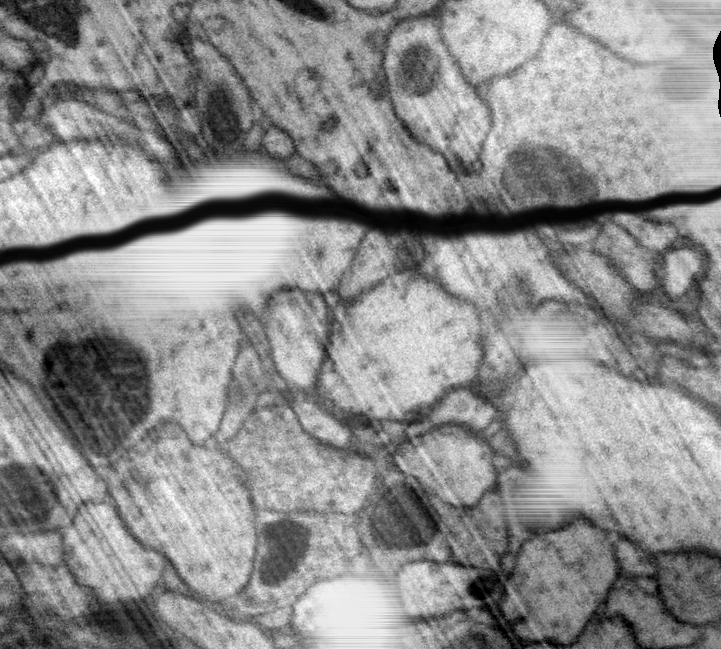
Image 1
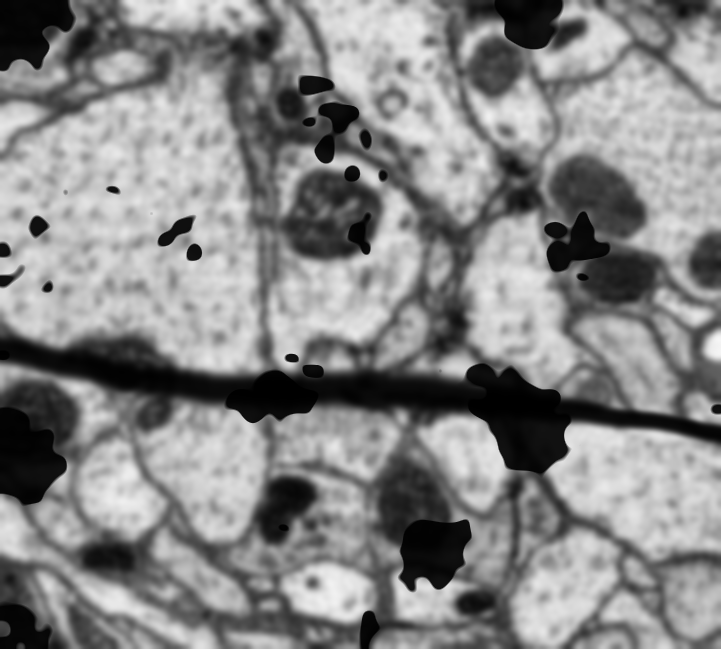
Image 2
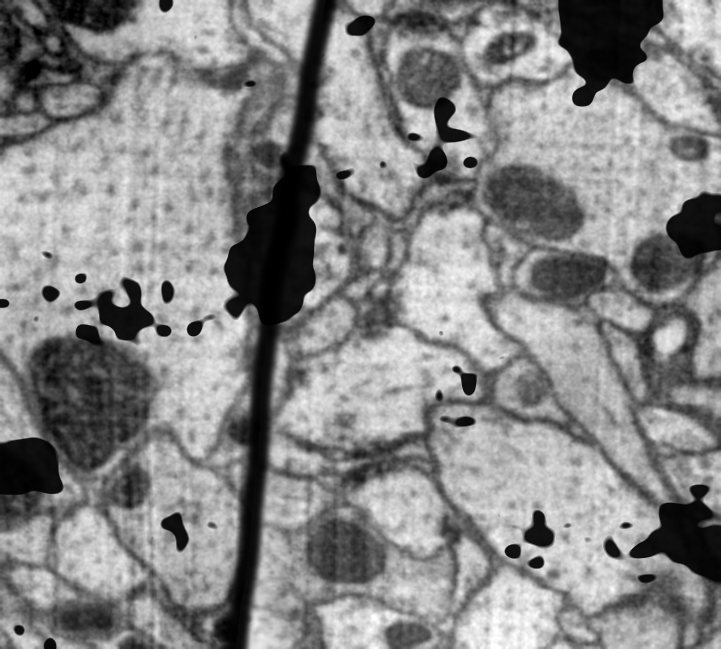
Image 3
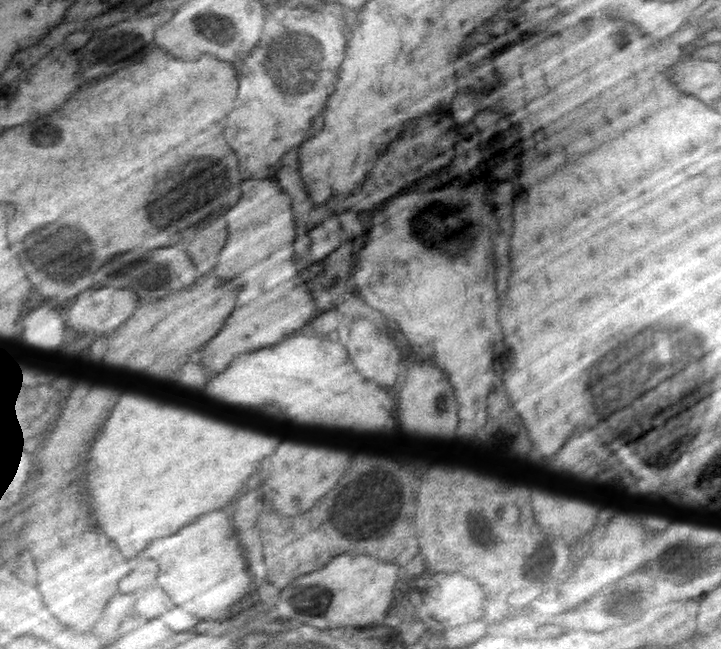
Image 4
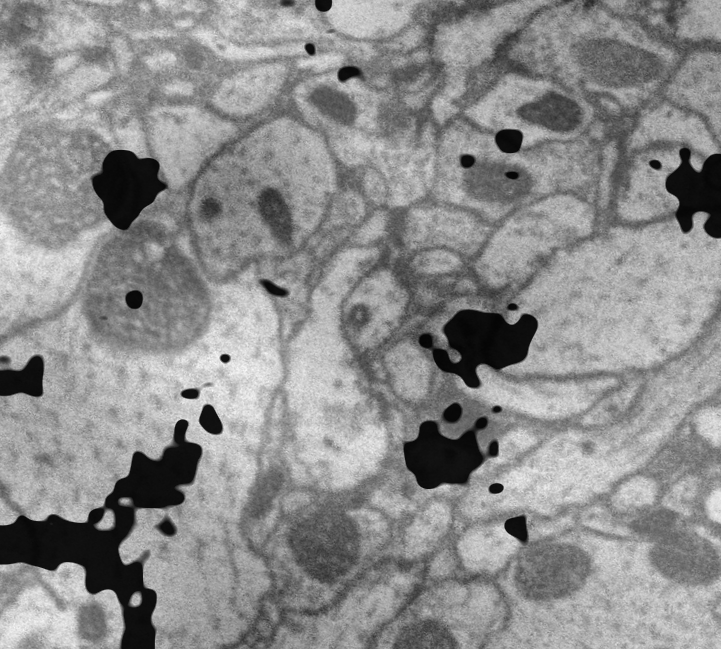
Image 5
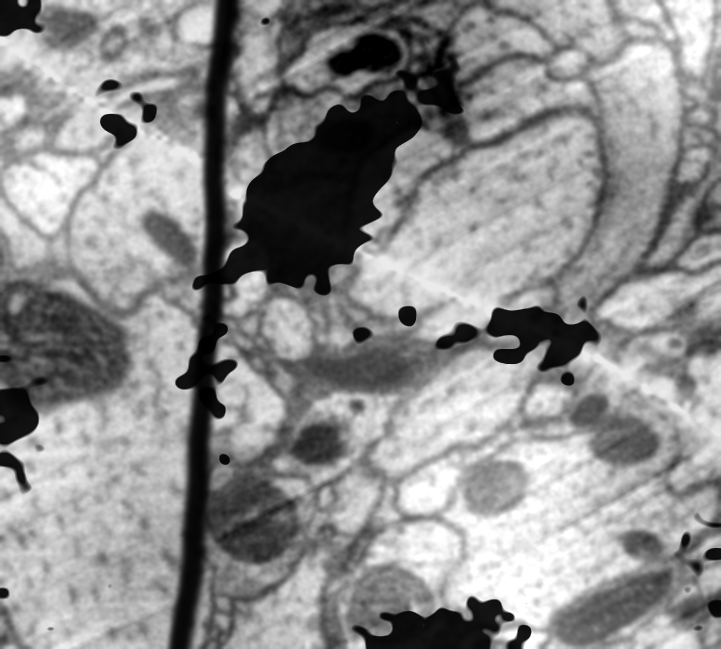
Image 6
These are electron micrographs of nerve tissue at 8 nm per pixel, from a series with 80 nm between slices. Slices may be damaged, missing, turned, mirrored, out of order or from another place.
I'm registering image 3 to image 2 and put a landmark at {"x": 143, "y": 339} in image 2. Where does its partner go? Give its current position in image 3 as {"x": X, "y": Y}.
{"x": 111, "y": 351}

